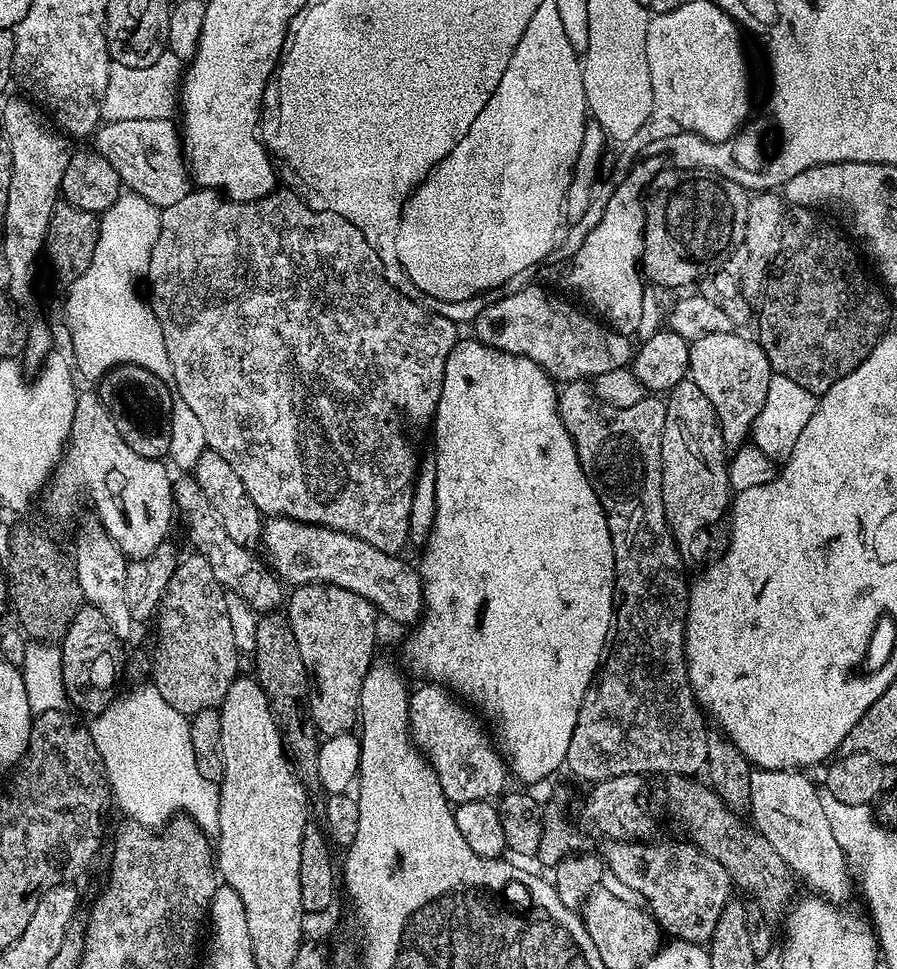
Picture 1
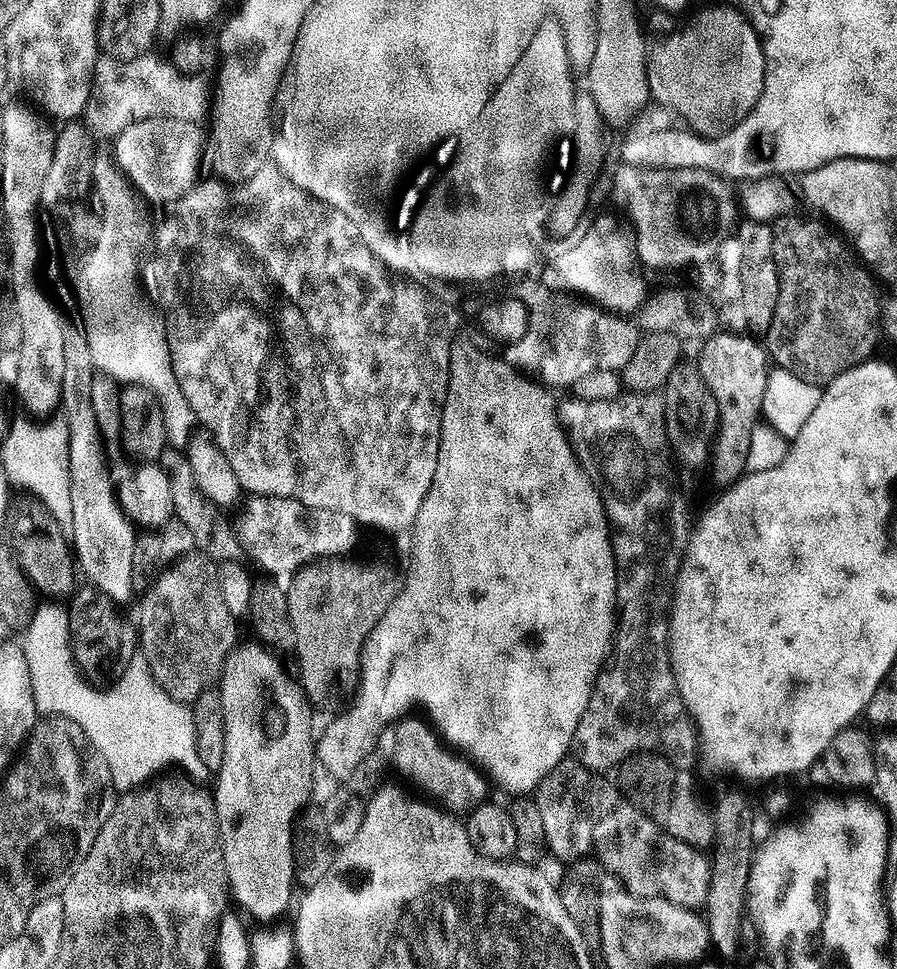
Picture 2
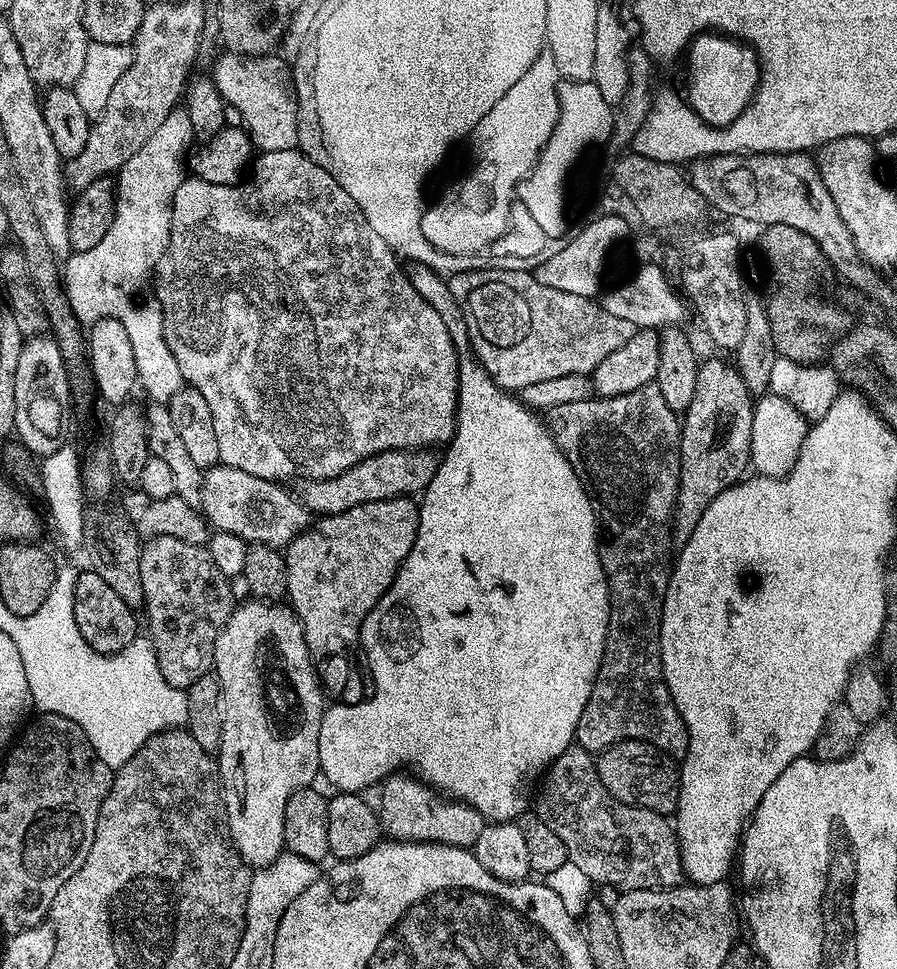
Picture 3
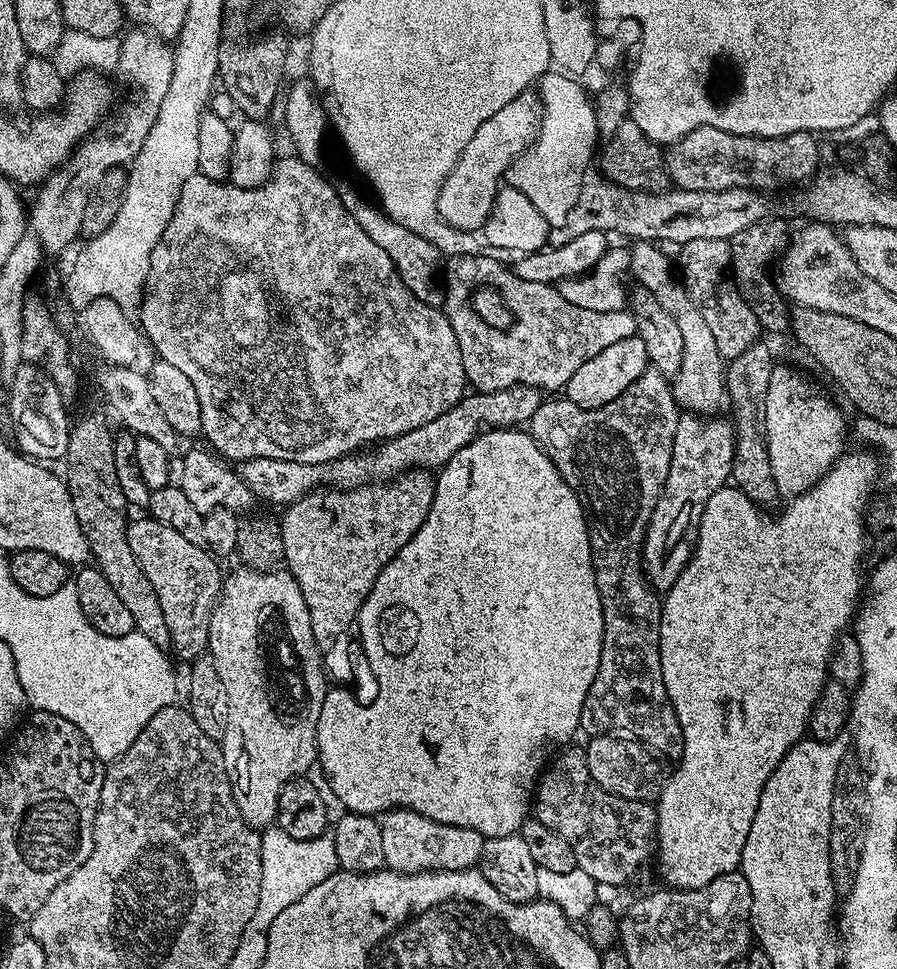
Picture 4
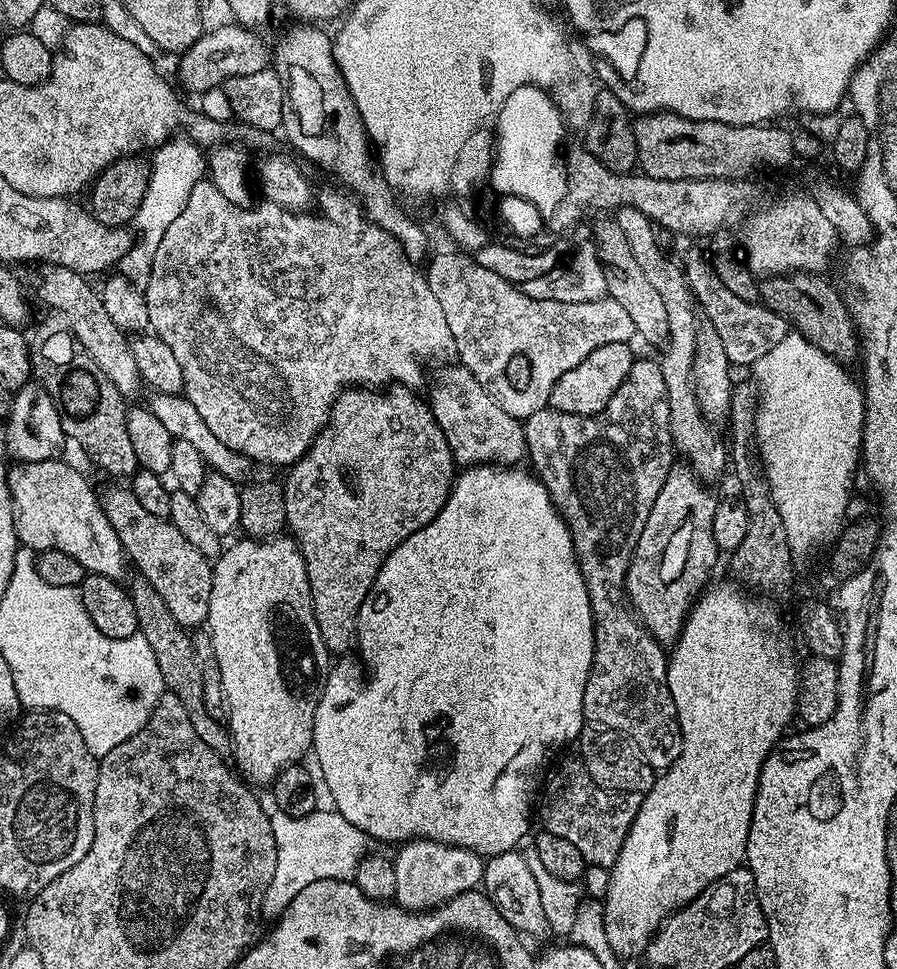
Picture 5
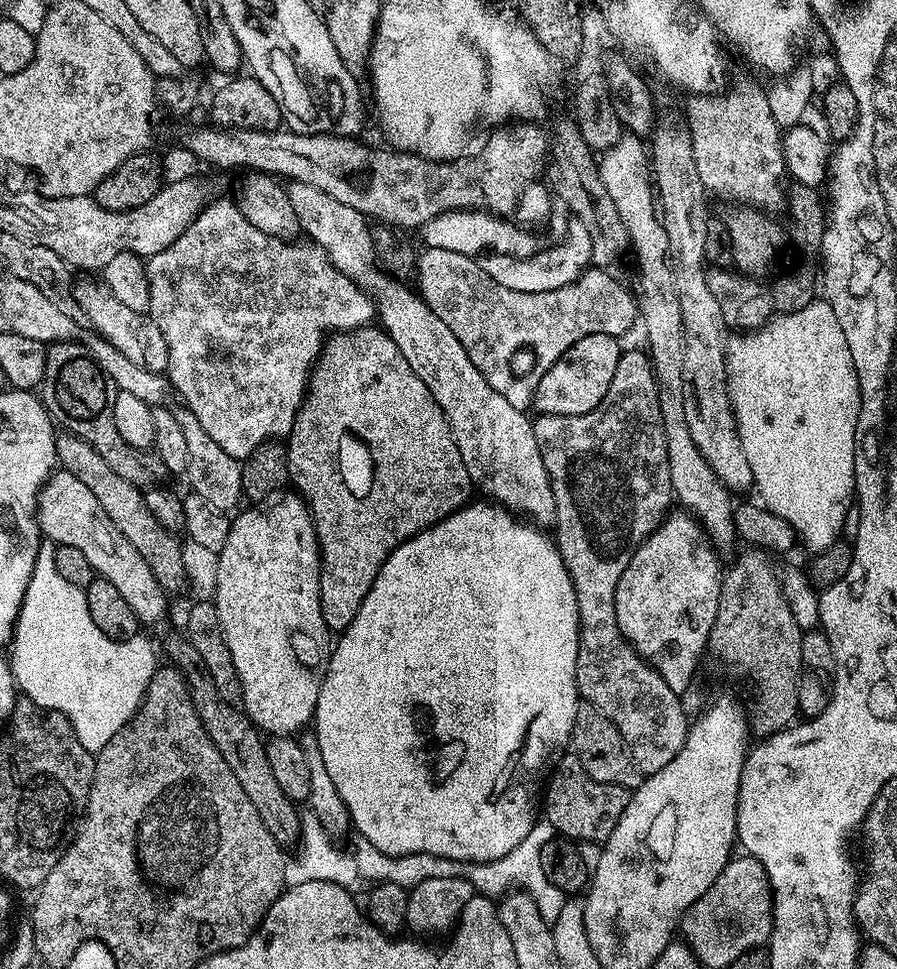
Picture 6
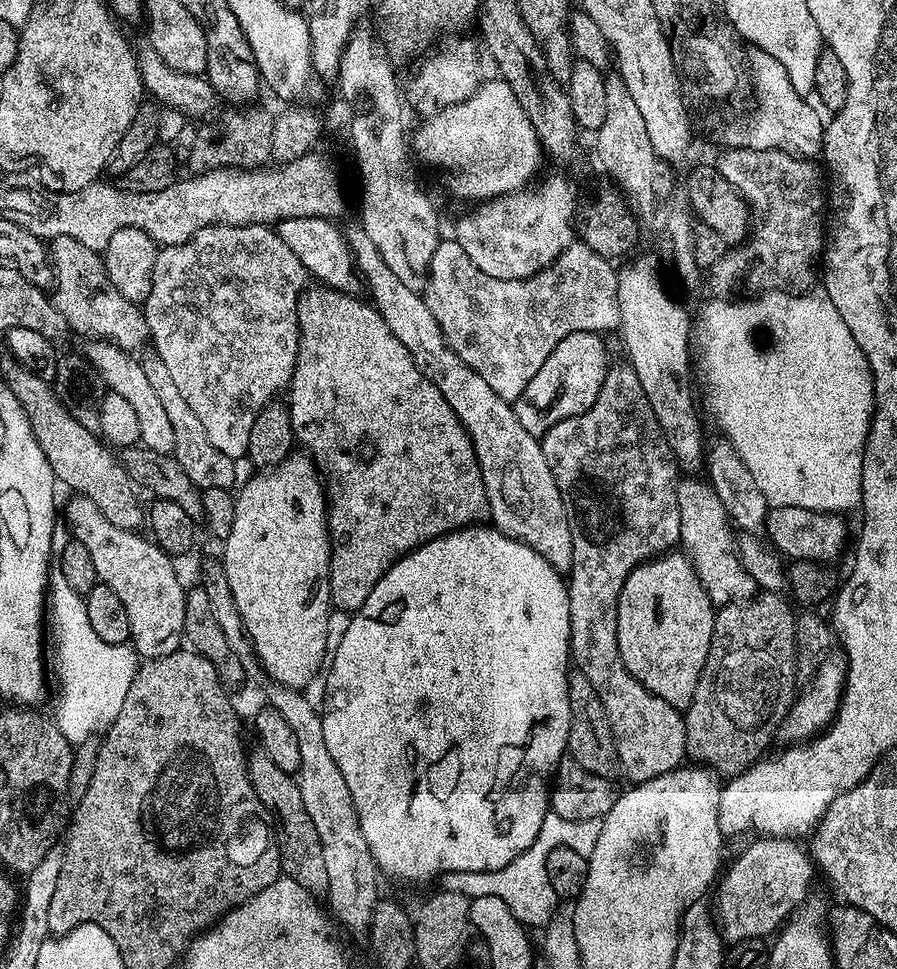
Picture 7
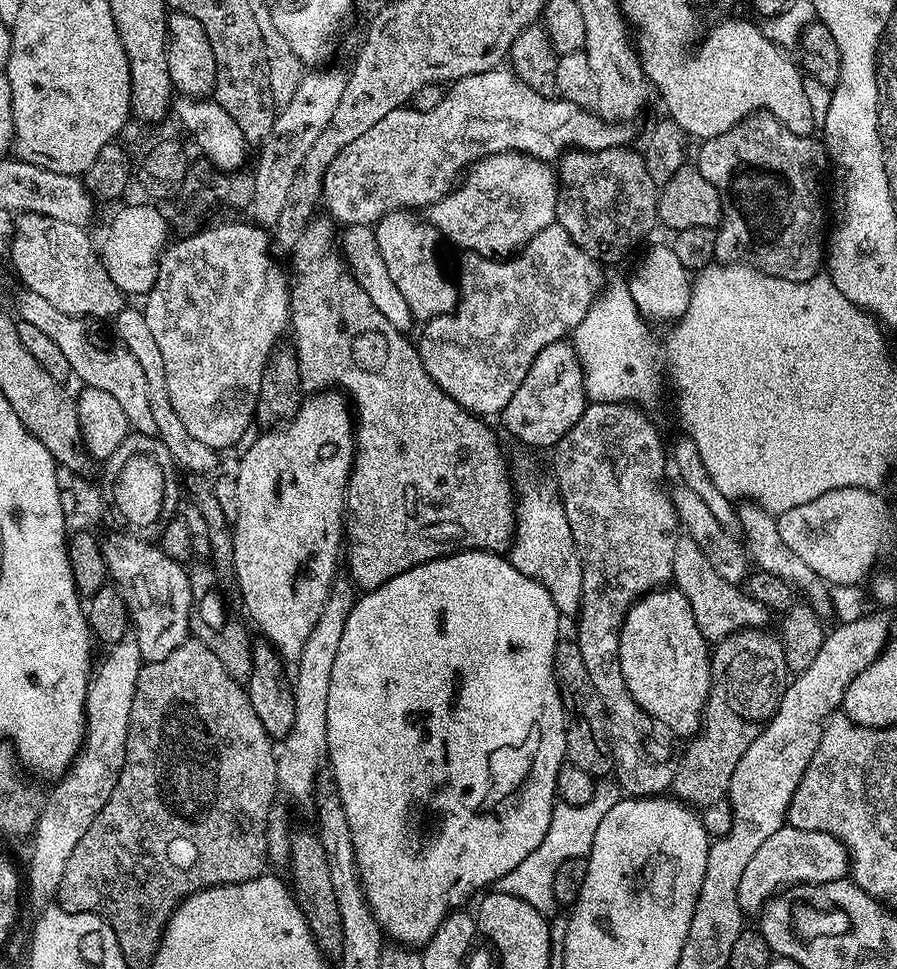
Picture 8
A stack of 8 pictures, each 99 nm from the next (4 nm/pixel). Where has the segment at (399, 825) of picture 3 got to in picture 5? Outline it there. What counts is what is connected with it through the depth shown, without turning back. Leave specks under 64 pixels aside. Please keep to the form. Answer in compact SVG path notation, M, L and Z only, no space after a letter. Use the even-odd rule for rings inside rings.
M409 840L401 843L394 855L395 903L407 912L430 912L458 894L481 887L485 861L476 852L433 840Z

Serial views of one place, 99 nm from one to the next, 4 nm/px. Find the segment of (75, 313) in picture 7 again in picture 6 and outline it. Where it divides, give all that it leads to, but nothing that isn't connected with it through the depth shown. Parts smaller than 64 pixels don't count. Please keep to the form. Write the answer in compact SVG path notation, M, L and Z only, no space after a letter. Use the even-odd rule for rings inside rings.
M77 279L72 289L72 297L78 302L83 317L86 320L88 318L87 323L135 365L146 371L167 373L168 347L162 330L158 330L158 326L145 319L141 313L129 310L123 302L118 302L118 298L114 298L114 294L110 294L97 281L96 284L92 280Z

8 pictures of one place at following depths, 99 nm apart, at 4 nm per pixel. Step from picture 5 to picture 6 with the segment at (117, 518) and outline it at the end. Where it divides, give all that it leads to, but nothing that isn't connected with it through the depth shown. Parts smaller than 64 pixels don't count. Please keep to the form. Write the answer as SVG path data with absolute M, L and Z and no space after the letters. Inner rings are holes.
M57 435L56 459L63 471L74 474L74 478L80 479L89 488L90 494L94 494L94 498L98 498L102 510L106 510L110 522L114 522L114 526L118 526L122 538L126 538L126 542L130 542L130 546L134 546L134 550L138 550L138 554L142 554L142 558L146 558L150 570L154 570L154 578L158 578L158 582L165 592L175 594L180 587L184 588L186 581L181 541L176 541L179 540L177 533L167 532L165 528L158 526L154 514L150 514L150 510L146 510L144 492L114 474L107 466L105 459L77 436Z

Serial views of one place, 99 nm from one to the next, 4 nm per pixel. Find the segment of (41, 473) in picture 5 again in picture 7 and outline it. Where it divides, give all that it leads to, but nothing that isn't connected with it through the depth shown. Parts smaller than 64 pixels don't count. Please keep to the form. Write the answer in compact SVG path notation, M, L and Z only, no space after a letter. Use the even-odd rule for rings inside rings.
M73 495L71 499L72 501L65 508L63 505L63 523L64 520L68 523L68 528L72 531L69 532L71 539L82 542L82 546L86 546L86 550L94 562L94 570L98 570L99 583L110 586L110 590L114 590L114 594L118 594L122 606L126 606L126 614L130 618L130 634L132 635L130 643L135 648L137 657L144 660L161 660L166 654L181 651L180 639L183 641L186 636L184 623L186 622L186 614L190 611L190 604L184 601L186 589L182 583L178 582L177 575L174 574L173 557L166 555L156 544L156 541L147 535L141 534L139 531L131 532L114 526L114 522L110 522L106 518L106 514L102 514L102 510L98 510L98 506L94 506L94 502L90 502L90 498Z

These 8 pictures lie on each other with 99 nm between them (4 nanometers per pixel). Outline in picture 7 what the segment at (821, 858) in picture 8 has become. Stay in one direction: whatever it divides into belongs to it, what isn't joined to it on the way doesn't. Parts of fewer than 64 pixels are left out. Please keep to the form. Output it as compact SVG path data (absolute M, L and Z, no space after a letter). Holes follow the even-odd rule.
M756 838L729 868L727 865L726 871L719 877L718 887L715 889L714 915L720 925L720 935L729 945L743 940L771 937L792 915L796 905L809 895L814 861L805 849L803 852L796 844L799 843L792 838Z

